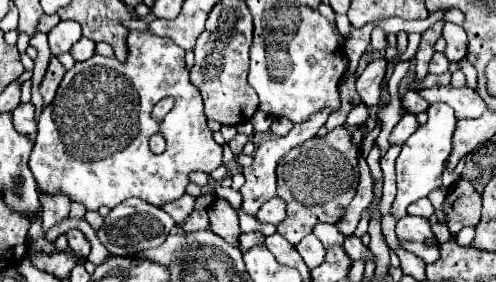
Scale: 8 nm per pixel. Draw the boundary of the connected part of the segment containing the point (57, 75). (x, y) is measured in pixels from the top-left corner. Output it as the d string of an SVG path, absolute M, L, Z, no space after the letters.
M52 56L50 66L48 66L48 72L46 72L46 76L42 78L42 82L40 82L40 94L42 94L42 98L44 98L44 104L48 104L48 102L54 100L56 88L58 88L58 84L60 84L64 72L66 72L66 70L62 68L62 64Z

